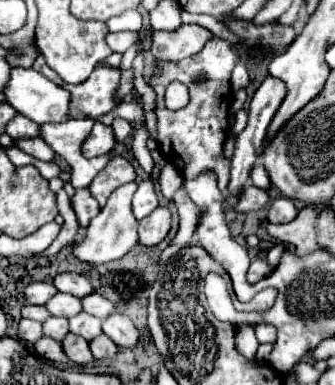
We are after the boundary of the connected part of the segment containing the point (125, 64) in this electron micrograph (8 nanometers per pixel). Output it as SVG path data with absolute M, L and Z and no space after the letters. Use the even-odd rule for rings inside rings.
M131 46L130 48L128 48L125 53L123 53L122 55L122 59L121 59L121 63L120 63L120 71L121 71L121 75L128 69L131 68L132 62L134 60L134 58L139 54L143 52L143 48L142 47L138 47L138 46Z

